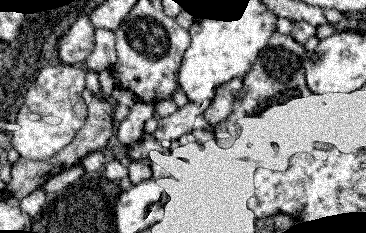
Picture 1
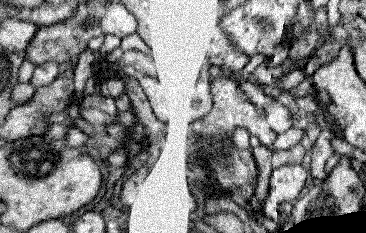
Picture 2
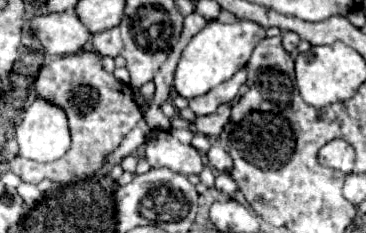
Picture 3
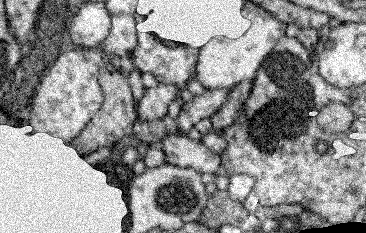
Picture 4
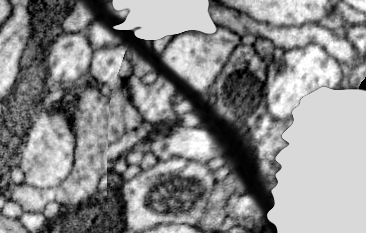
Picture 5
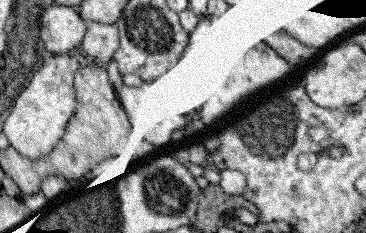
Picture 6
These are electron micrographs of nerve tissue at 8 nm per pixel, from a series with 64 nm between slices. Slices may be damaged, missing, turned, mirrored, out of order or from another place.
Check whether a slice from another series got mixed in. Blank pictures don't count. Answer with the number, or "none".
2

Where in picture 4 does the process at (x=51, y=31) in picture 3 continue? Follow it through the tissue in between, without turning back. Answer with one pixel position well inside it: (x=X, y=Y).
(x=90, y=26)

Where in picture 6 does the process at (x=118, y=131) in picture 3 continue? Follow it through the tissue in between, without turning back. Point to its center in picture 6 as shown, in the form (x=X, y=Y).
(x=103, y=124)

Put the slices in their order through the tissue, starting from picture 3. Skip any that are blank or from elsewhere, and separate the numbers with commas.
3, 5, 6, 4, 1

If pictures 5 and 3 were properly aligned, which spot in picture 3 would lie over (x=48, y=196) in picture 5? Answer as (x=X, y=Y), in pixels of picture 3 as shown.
(x=45, y=169)

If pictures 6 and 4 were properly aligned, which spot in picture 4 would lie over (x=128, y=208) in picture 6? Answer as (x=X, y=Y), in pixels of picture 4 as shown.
(x=136, y=206)

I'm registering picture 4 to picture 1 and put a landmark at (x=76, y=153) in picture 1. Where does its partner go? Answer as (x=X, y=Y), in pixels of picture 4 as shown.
(x=93, y=136)

